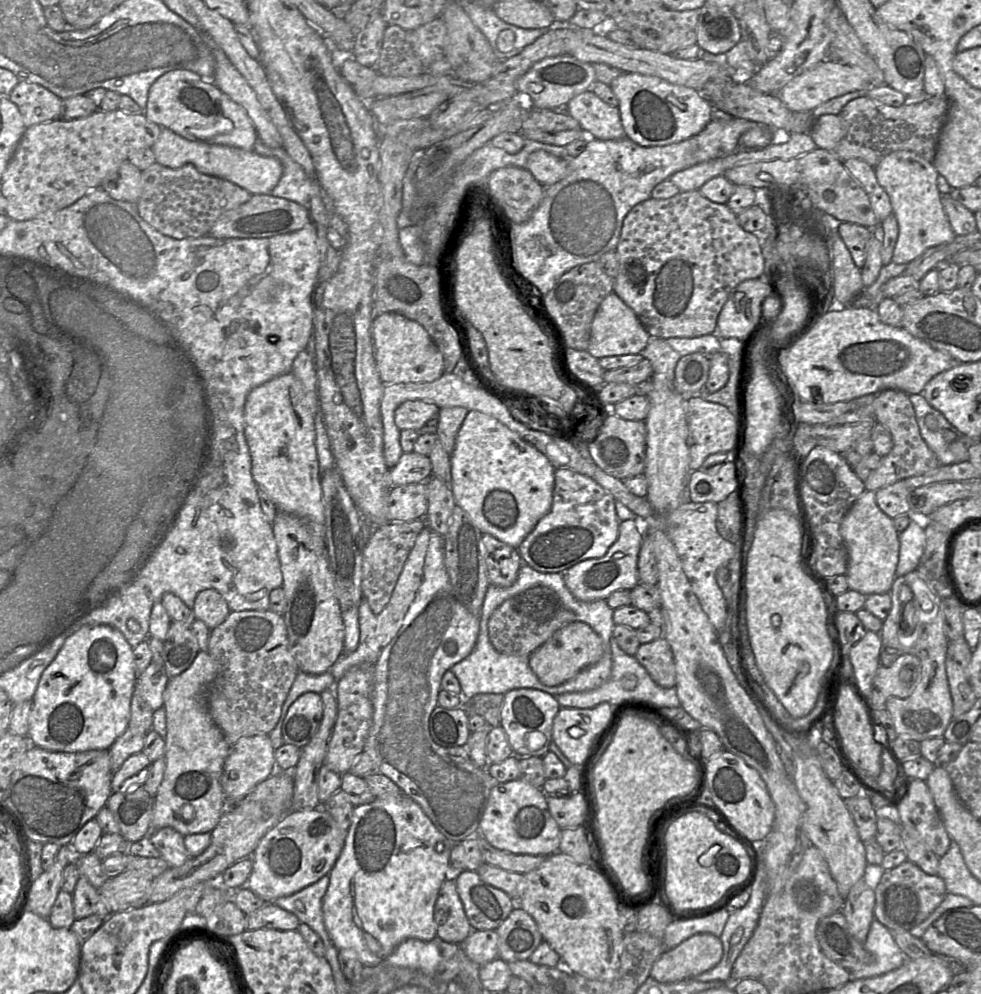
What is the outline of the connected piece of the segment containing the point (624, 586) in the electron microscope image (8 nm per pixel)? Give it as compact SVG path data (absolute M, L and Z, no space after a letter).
M639 519L619 523L616 541L604 556L583 560L564 572L564 581L573 596L581 601L606 600L614 591L631 590L640 583L637 562L644 539L644 526Z

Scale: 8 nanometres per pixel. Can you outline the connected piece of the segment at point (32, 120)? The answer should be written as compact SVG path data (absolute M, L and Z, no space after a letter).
M18 81L7 98L18 108L25 129L61 116L62 100L38 84Z

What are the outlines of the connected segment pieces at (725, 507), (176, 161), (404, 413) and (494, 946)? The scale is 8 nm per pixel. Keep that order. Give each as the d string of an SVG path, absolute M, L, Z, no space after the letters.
M730 494L717 504L716 527L719 534L731 543L738 542L738 533L742 527L743 502L738 494Z
M162 128L151 149L156 162L164 167L178 169L191 164L198 172L230 181L252 195L270 194L279 182L283 171L281 163L274 157L265 157L254 151L244 151L228 146L190 141L167 128Z
M408 400L395 410L394 421L399 430L421 429L431 418L437 417L439 407L423 400Z
M472 930L459 945L466 956L478 965L484 965L499 957L496 930Z

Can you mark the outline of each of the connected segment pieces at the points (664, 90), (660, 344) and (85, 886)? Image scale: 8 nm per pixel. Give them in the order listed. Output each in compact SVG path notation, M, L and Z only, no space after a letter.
M622 73L609 86L619 101L618 109L626 138L643 147L682 142L699 134L715 116L714 106L702 93L686 86L671 84L656 76Z
M650 338L641 354L653 367L650 385L656 389L674 387L675 368L682 356L668 344L667 339Z
M80 875L72 896L75 919L90 915L98 915L106 919L112 914L98 888L95 888L83 875Z

